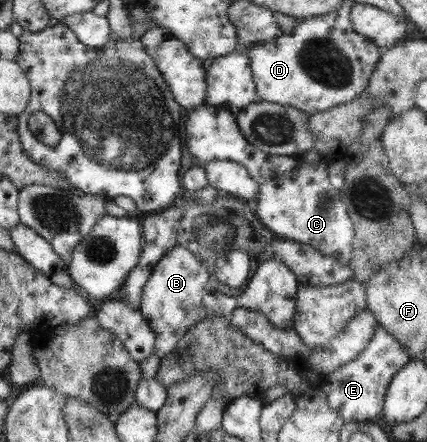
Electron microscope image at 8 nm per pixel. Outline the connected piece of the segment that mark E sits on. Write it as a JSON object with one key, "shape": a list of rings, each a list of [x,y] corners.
{"shape":[[[378,322],[368,345],[359,356],[323,377],[319,388],[326,394],[328,405],[340,414],[345,423],[378,422],[390,379],[410,360],[404,346]]]}

